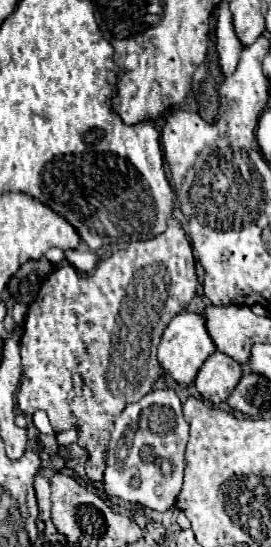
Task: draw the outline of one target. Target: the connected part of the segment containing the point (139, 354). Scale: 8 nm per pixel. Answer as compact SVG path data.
M170 218L166 232L144 242L132 242L128 250L120 250L102 260L92 274L80 274L74 266L64 262L44 280L40 294L30 304L22 334L24 374L18 392L18 406L24 414L44 410L56 432L74 426L78 428L78 444L90 454L86 464L90 480L102 480L106 446L110 432L114 430L114 418L130 402L146 396L162 376L162 368L156 358L158 342L168 322L178 312L186 310L196 290L198 276L192 246L180 222Z

